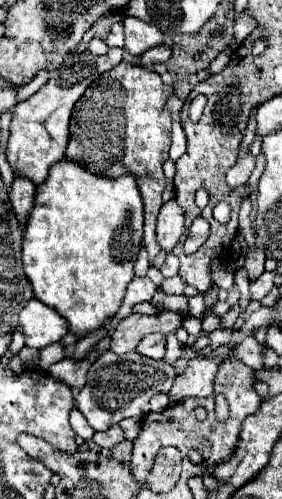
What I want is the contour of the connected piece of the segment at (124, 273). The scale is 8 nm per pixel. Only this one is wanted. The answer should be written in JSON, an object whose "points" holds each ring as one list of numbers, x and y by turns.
{"points":[[67,159,51,167,43,185,37,185,35,207,23,231,23,271,33,287,35,299,53,307,75,335,101,329,113,319,123,303,125,287,135,277,133,265,143,241,143,203,135,179,129,175,107,179,83,171]]}

